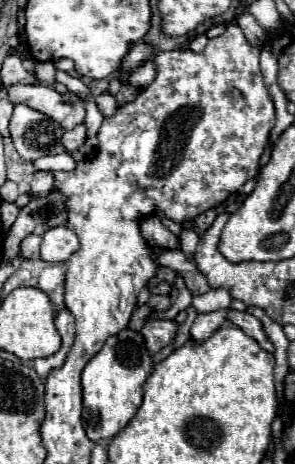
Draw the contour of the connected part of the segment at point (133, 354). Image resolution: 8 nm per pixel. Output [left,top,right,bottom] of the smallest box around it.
[83,329,153,443]

